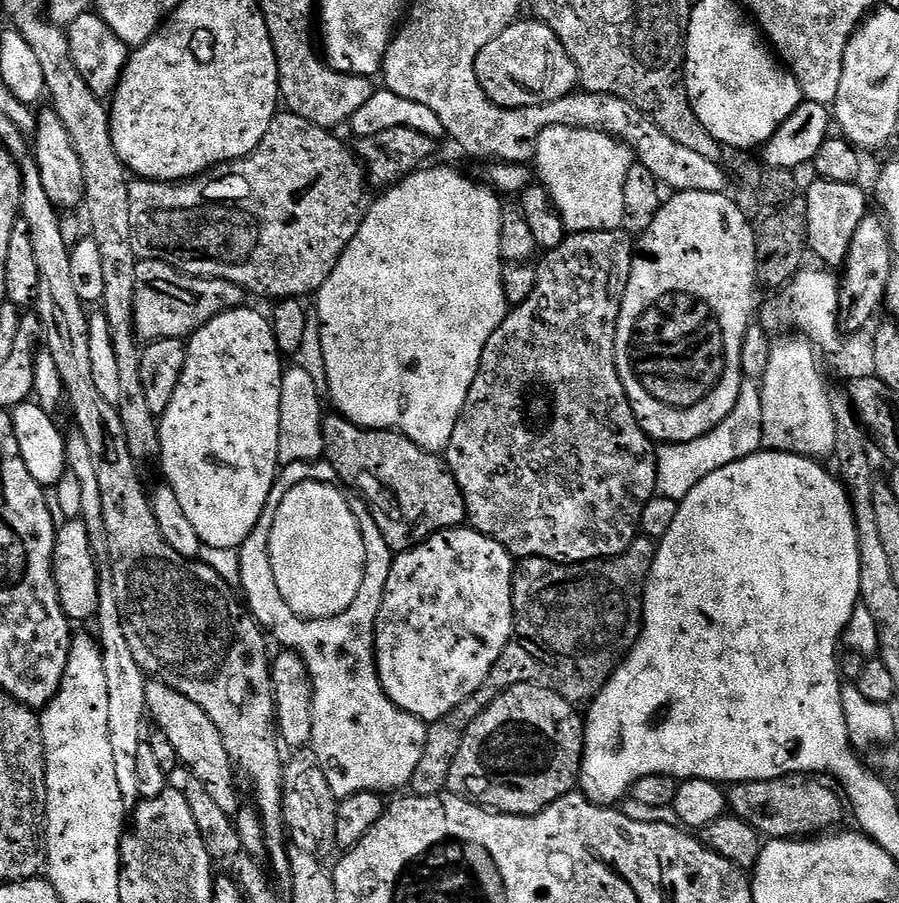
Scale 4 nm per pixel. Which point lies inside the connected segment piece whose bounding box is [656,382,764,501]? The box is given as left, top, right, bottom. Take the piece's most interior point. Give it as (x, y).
(679, 467)

